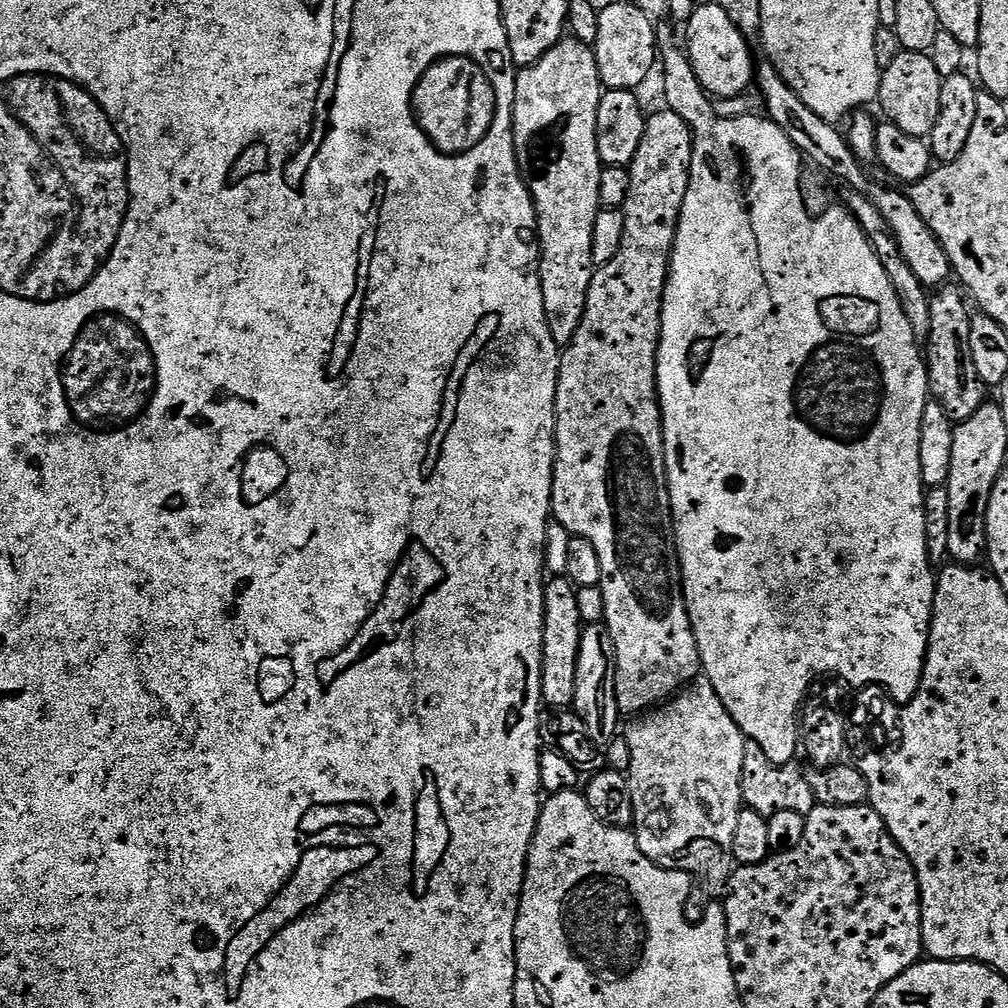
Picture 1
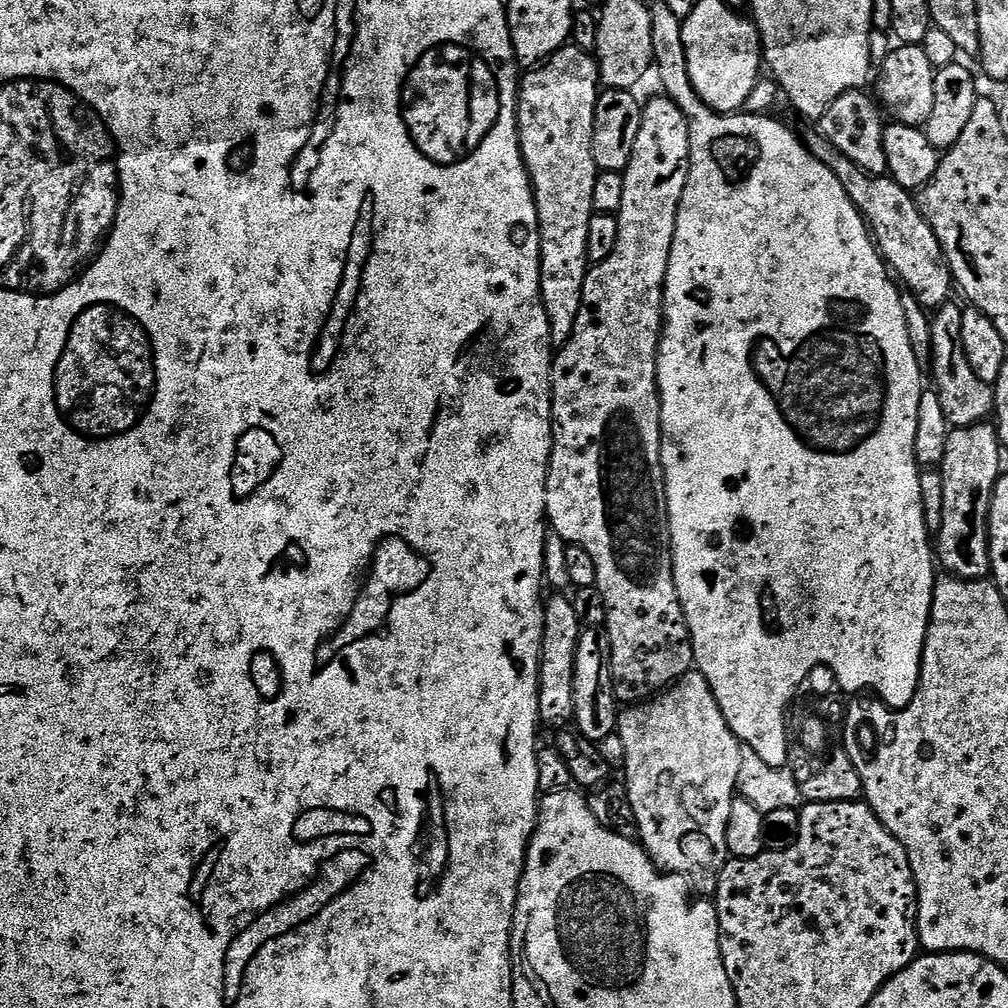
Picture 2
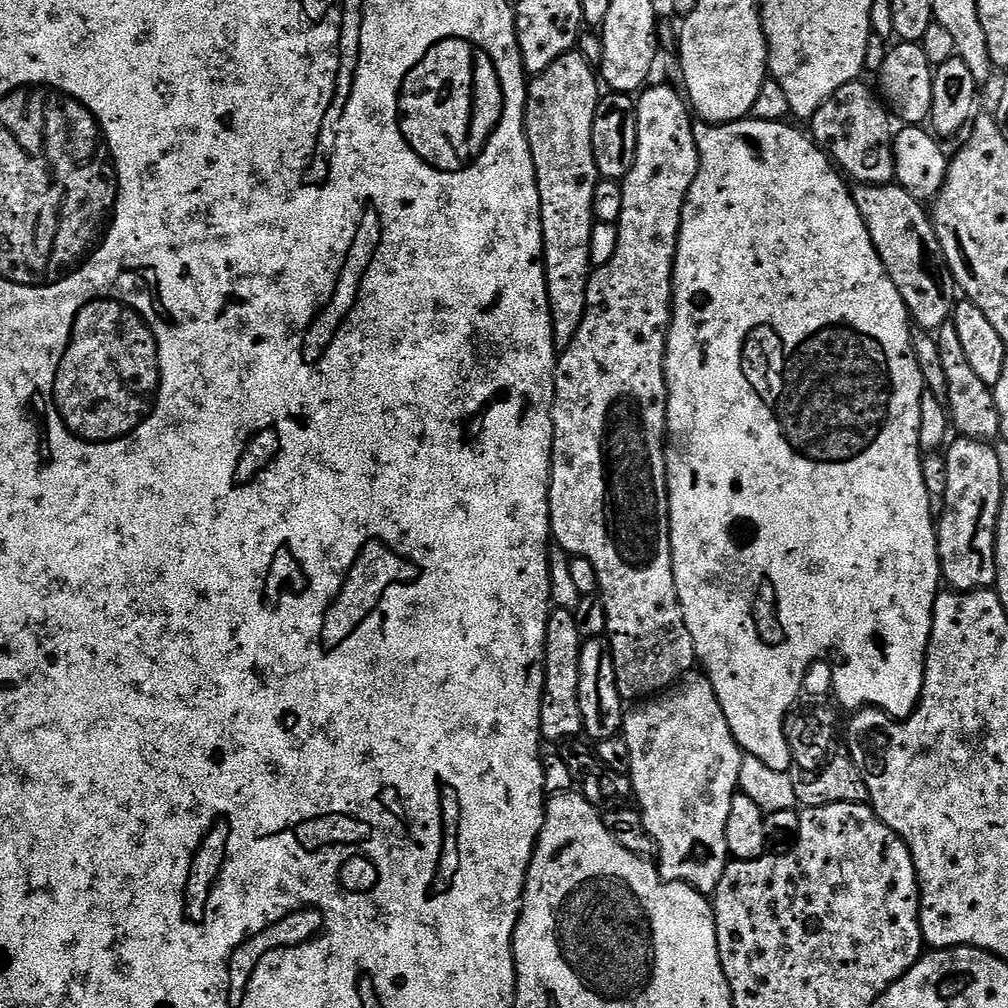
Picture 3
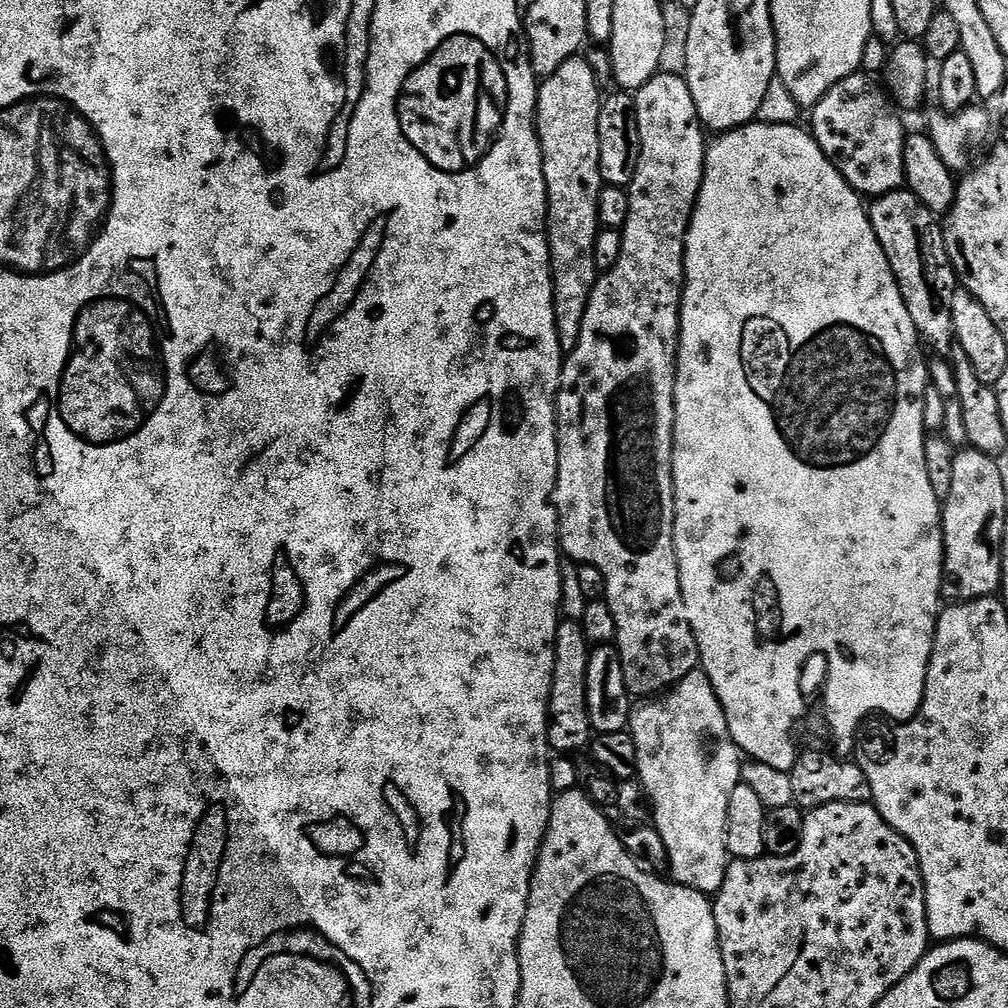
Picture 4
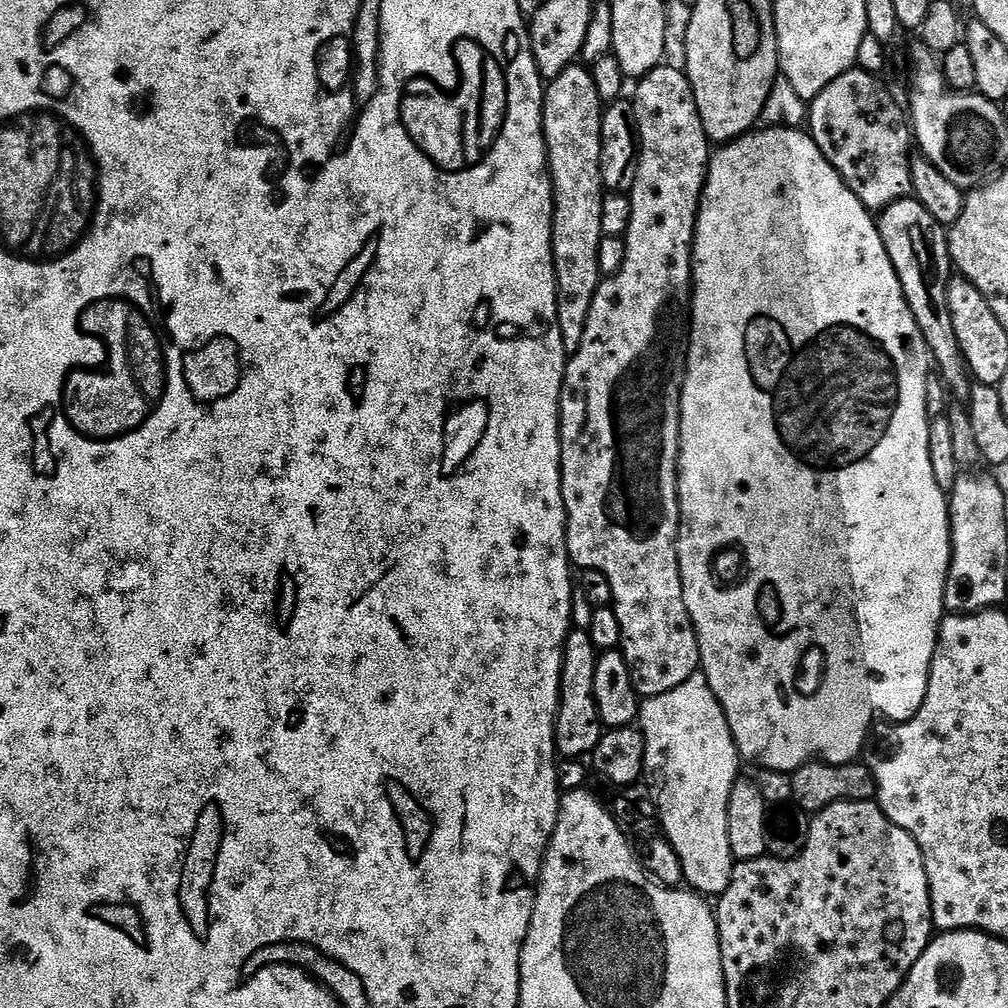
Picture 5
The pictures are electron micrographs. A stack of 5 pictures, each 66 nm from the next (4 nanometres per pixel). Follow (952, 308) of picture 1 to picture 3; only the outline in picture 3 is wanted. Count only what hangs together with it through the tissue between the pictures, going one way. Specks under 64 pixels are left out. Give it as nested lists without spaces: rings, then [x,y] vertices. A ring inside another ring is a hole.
[[[953,321],[945,323],[939,329],[938,336],[940,340],[936,350],[948,380],[948,400],[951,411],[954,413],[955,431],[957,428],[960,431],[957,433],[964,435],[967,439],[981,439],[985,442],[997,439],[1000,434],[1001,418],[998,414],[995,391],[989,385],[982,383],[978,374],[974,373],[965,356],[965,351],[962,350],[961,338],[958,336],[958,330]]]

